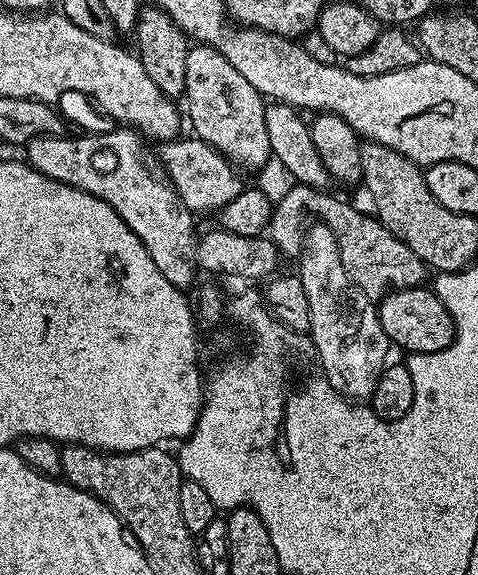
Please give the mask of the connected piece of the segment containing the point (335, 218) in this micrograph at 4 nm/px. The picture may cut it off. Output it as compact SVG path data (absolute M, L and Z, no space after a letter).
M293 184L290 187L290 190L281 199L279 197L276 199L273 216L270 218L267 227L268 237L273 239L282 255L294 254L294 256L297 256L302 253L303 227L306 225L305 217L308 214L317 213L316 217L324 222L327 228L331 228L331 232L335 232L335 240L339 244L339 256L343 260L343 268L347 268L347 276L351 276L353 284L358 286L369 298L377 300L394 290L415 288L426 281L424 279L425 273L427 273L425 262L419 260L419 256L415 256L415 252L411 252L411 248L407 248L407 244L398 240L372 213L364 214L363 211L356 210L351 203L340 202L339 199L325 194L329 192L318 192L311 186Z

